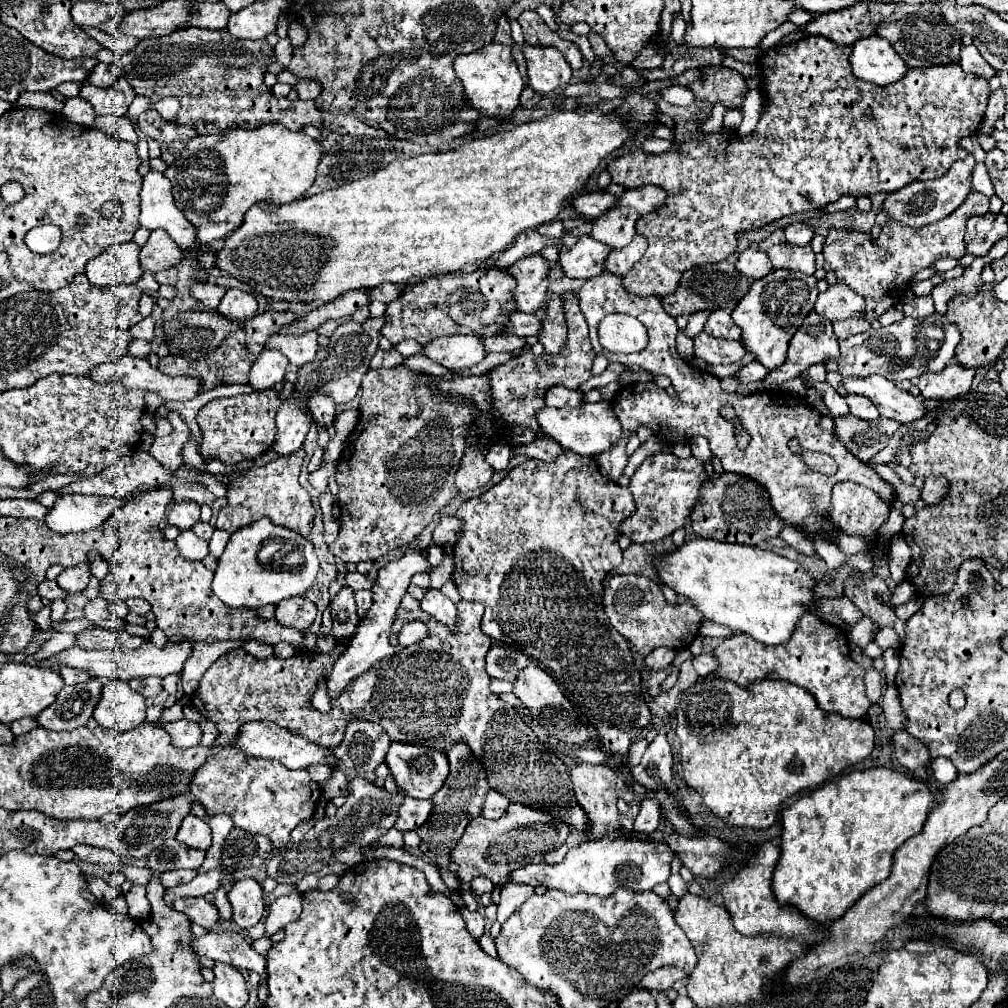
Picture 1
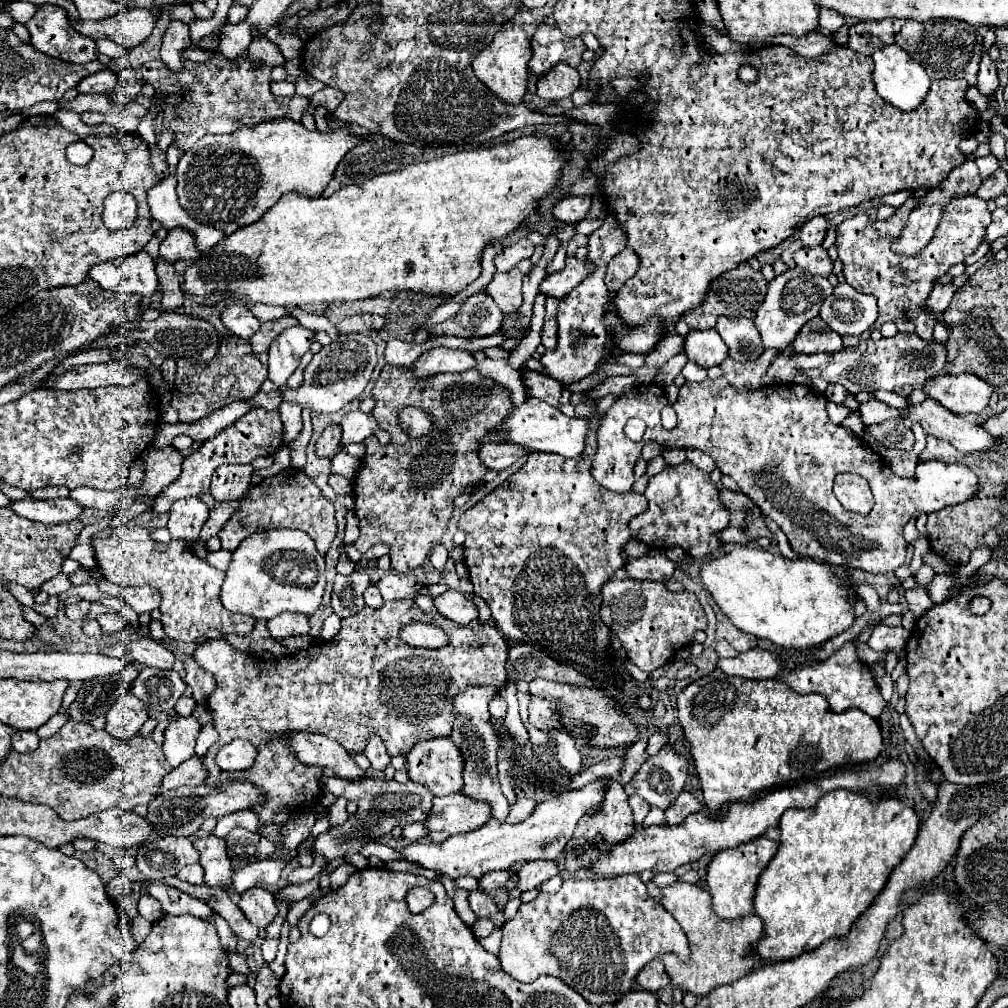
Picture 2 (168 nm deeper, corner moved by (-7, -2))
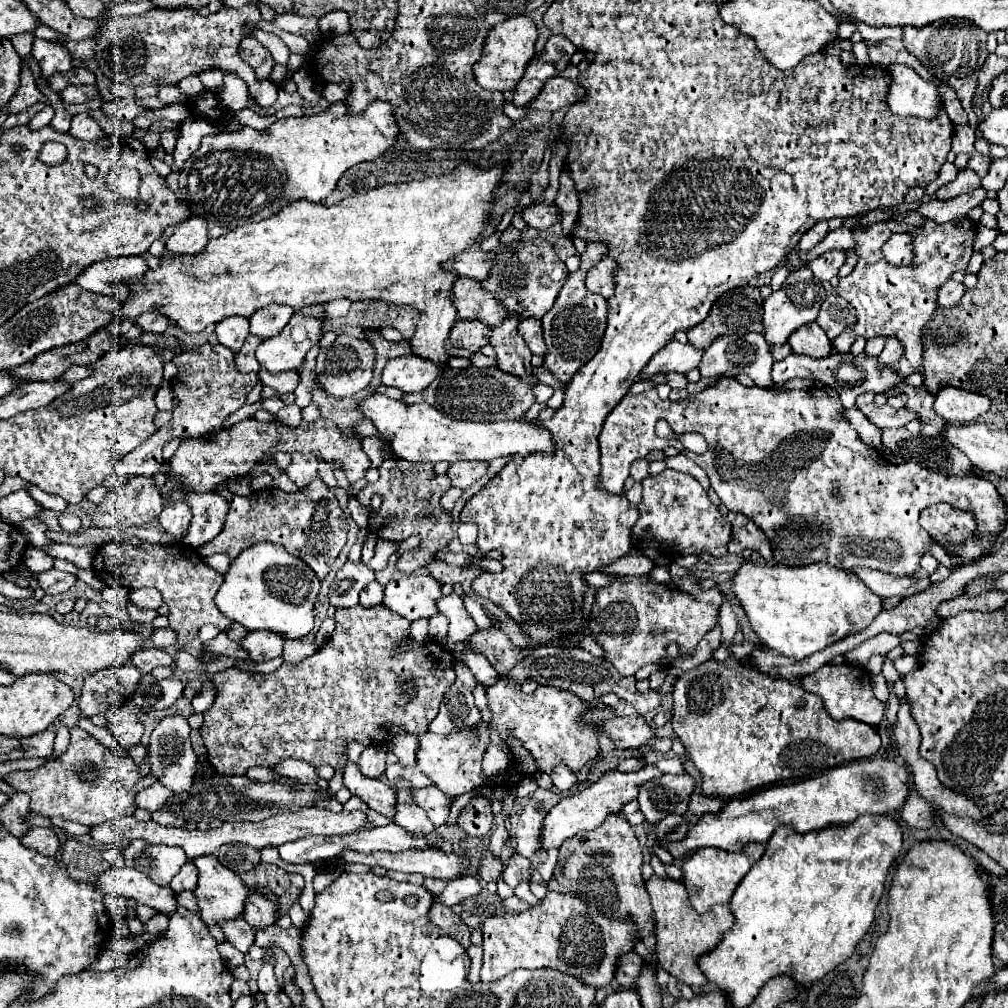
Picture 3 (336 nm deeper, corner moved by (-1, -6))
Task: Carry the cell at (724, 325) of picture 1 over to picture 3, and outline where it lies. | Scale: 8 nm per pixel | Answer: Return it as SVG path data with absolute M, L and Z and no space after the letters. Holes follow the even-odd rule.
M746 333L746 335L722 335L716 337L716 341L712 341L712 345L706 349L698 371L702 373L702 377L736 377L736 375L748 375L752 377L752 381L758 387L772 387L772 355L770 355L770 345L764 341L764 337L760 333Z

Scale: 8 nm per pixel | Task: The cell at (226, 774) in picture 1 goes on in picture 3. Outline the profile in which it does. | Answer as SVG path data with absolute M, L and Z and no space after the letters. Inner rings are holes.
M384 605L352 609L336 609L334 635L310 657L292 665L282 663L274 673L252 673L240 667L230 667L218 673L206 673L216 685L218 695L208 711L204 711L202 739L208 749L208 761L218 775L246 775L250 767L272 769L278 761L300 759L314 767L330 765L340 769L348 763L348 741L356 739L364 747L384 745L392 735L428 733L432 719L438 715L444 691L456 681L454 655L434 639L416 643L410 637L410 621L390 613ZM408 643L410 649L396 653L394 647Z

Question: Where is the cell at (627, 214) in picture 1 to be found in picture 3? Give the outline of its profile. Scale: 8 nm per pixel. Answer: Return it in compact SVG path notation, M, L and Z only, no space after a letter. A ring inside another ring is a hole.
M588 243L586 251L580 255L582 265L576 273L570 273L554 307L542 317L544 327L544 339L550 339L550 367L544 363L544 367L564 385L570 383L574 373L586 365L600 349L604 329L606 329L606 299L598 297L596 293L590 293L586 289L586 273L608 255L610 247L606 243Z

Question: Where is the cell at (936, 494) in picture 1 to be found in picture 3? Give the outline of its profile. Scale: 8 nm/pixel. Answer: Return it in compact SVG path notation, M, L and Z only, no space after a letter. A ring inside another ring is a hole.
M720 377L716 383L712 383L710 387L694 393L694 395L688 395L688 399L682 399L682 401L670 401L670 399L660 399L656 389L650 389L650 391L644 391L640 395L626 395L614 409L612 413L606 417L604 421L604 427L602 427L602 433L598 437L600 441L600 475L598 475L598 489L606 489L608 493L614 493L614 495L622 495L624 493L624 481L626 477L630 475L630 463L634 459L642 459L646 457L652 449L666 449L666 445L672 445L672 447L678 447L680 453L684 453L688 459L696 461L708 475L710 479L710 485L712 489L718 493L718 497L724 501L724 505L730 509L730 511L740 511L748 517L752 517L752 521L766 533L766 537L770 539L770 545L772 545L772 553L774 553L774 561L776 563L782 563L782 565L810 565L810 563L830 563L838 569L844 569L844 571L852 571L856 567L868 567L868 569L876 569L876 571L884 571L884 573L890 573L890 575L912 575L920 565L920 555L928 551L928 543L932 541L930 535L926 531L922 531L920 523L918 523L918 515L924 507L928 505L934 505L934 503L950 503L954 507L960 507L964 511L972 511L978 519L978 543L974 541L966 541L962 547L956 547L956 553L966 557L966 559L974 559L978 555L982 555L986 549L992 547L996 535L1004 529L1004 521L1006 521L1006 507L1000 499L1000 495L996 493L994 485L984 479L984 477L976 477L974 473L958 473L958 475L950 475L950 473L944 473L944 471L938 471L938 469L930 469L930 467L924 467L924 465L918 465L918 463L902 463L902 465L894 465L894 463L888 463L886 459L880 457L880 453L868 445L862 443L862 439L858 437L858 433L838 417L838 413L842 411L842 403L838 399L830 399L824 395L822 389L814 389L814 395L808 393L808 391L776 391L776 389L762 389L762 387L744 387L740 385L734 377ZM658 419L666 419L670 423L670 427L674 429L676 435L682 435L682 433L700 433L704 435L704 439L708 441L708 451L704 455L694 455L690 451L686 451L678 439L660 439L656 433L654 433L654 425ZM834 491L840 491L842 495L842 501L838 503L832 495Z

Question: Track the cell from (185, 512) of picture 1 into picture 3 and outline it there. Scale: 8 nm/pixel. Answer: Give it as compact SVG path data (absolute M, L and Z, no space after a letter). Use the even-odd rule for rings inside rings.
M186 501L168 503L158 517L162 529L168 535L172 535L176 541L180 541L186 535L190 519L192 519L192 509L190 509L190 505L186 505Z

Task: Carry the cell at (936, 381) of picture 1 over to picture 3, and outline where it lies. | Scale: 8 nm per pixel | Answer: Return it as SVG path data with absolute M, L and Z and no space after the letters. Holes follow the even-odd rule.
M942 387L936 393L934 411L948 423L970 423L990 409L990 399L958 387Z

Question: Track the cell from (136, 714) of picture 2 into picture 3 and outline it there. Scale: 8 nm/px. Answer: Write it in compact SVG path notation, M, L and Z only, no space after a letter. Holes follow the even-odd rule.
M126 701L124 705L116 705L104 713L106 727L118 741L122 749L130 749L132 745L140 743L144 733L144 725L140 723L140 709L134 703Z

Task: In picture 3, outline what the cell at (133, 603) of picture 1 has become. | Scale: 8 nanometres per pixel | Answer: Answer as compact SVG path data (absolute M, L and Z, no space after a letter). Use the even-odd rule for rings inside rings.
M152 587L130 591L130 601L138 609L158 609L164 603L162 601L162 595L156 589L152 589Z

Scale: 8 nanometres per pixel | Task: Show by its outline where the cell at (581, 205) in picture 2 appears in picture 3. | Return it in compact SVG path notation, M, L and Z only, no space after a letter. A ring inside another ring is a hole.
M534 205L534 207L526 207L522 211L522 217L530 227L542 231L542 229L550 229L562 217L562 211L556 205Z

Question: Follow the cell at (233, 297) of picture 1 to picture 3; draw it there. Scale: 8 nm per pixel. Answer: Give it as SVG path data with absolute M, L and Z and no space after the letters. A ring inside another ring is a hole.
M228 317L226 321L220 321L216 325L216 335L218 335L218 341L222 345L226 345L228 349L232 349L234 353L238 353L248 337L248 319L244 317Z

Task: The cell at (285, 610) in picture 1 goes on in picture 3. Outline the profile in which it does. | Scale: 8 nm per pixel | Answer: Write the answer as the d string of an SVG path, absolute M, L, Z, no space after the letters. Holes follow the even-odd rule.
M250 631L246 635L246 639L242 641L242 647L248 651L252 661L262 663L262 661L274 659L274 657L280 657L284 641L286 641L286 637L278 637L278 633Z

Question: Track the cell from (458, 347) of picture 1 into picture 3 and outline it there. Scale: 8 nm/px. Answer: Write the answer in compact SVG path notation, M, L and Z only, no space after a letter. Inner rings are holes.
M414 353L390 359L382 371L382 383L388 387L398 387L404 393L418 393L426 389L434 377L440 377L446 365L430 365L430 361L422 361L422 357L414 357Z

